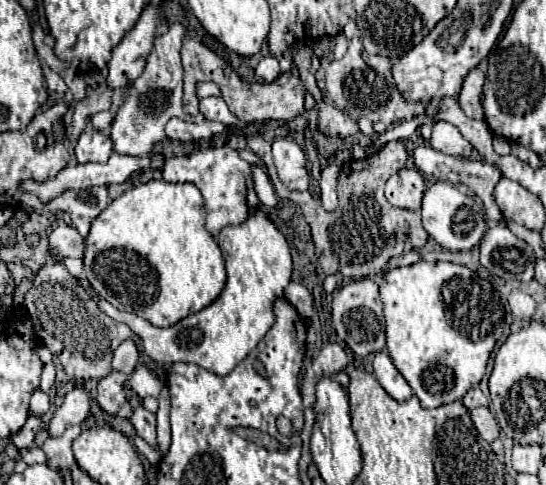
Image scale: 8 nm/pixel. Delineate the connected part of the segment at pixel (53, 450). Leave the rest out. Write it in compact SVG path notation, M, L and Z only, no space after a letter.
M80 423L76 427L68 427L66 433L62 437L48 437L42 445L42 451L46 453L48 461L46 465L50 465L52 469L70 469L70 465L74 463L74 455L72 455L72 441L82 433L86 423Z

